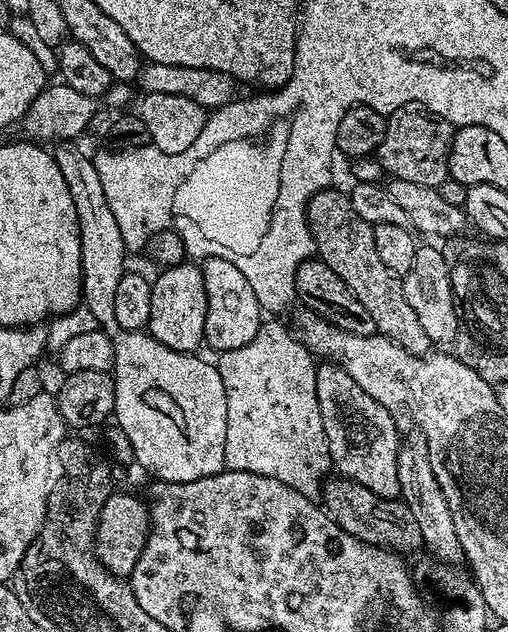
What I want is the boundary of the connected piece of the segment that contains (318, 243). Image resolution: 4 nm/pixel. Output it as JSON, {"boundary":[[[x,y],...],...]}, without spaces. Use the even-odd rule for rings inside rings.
{"boundary":[[[331,186],[311,196],[306,207],[306,220],[310,224],[317,255],[332,266],[332,270],[336,270],[336,275],[344,281],[344,286],[356,294],[360,306],[364,306],[364,310],[372,315],[379,335],[404,346],[404,350],[412,354],[426,356],[432,348],[430,339],[420,327],[412,306],[408,306],[408,298],[404,298],[401,279],[390,272],[384,262],[380,262],[374,225],[364,222],[364,218],[356,214],[349,195],[345,191],[337,192],[336,188]]]}

